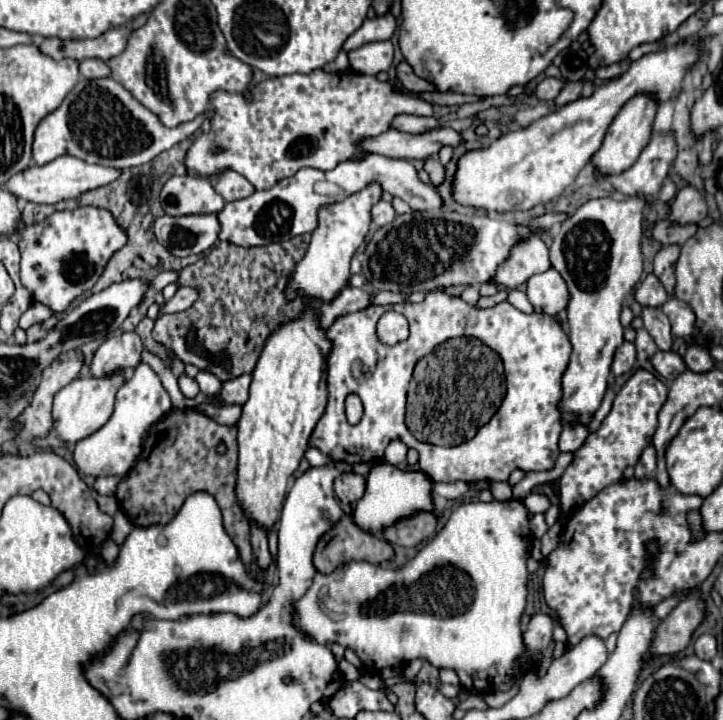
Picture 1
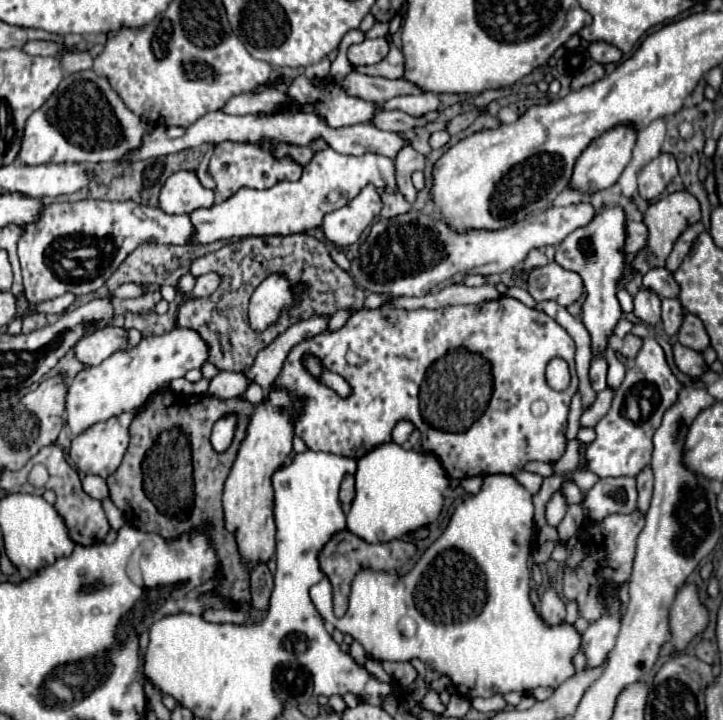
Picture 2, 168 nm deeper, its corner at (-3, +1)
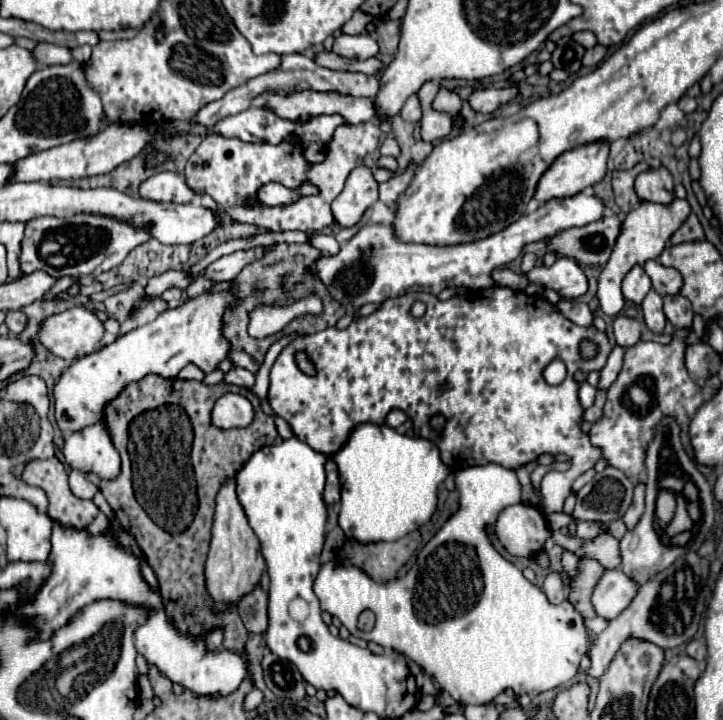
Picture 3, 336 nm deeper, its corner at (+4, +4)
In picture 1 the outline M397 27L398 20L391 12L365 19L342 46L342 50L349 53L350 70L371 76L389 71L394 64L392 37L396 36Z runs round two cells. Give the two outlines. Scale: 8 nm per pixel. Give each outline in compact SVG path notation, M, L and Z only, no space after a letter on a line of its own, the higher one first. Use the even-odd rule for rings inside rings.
M391 12L373 19L365 19L363 25L345 40L342 50L349 53L350 50L359 48L363 44L368 44L368 42L390 40L396 36L397 27L398 20L393 17Z
M392 39L368 42L350 50L348 56L350 70L356 74L376 76L389 71L394 64L394 45Z

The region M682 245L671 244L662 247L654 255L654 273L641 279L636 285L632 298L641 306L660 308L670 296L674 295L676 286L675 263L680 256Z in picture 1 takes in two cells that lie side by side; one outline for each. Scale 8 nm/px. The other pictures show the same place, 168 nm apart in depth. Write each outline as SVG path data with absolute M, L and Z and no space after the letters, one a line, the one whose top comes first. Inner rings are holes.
M671 244L662 247L654 255L654 274L659 278L669 295L674 295L676 286L675 263L680 256L682 245Z
M650 273L646 278L641 279L636 285L632 298L641 306L660 308L671 295L665 291L665 287L654 273Z

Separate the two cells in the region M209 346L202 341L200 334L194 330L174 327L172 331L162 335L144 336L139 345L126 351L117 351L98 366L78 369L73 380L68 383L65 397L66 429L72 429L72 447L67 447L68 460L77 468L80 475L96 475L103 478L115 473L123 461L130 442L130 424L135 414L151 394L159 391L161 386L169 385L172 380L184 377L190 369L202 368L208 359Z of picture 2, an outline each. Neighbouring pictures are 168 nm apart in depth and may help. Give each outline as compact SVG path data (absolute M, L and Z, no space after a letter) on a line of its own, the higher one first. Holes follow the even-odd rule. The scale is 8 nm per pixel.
M174 327L162 335L144 336L139 345L126 351L117 351L98 366L78 369L68 383L65 397L66 429L72 429L72 437L95 425L108 421L125 411L141 408L151 394L172 380L184 377L190 369L202 368L208 359L209 346L194 330Z
M139 408L125 411L116 415L108 421L95 423L80 435L72 437L72 447L67 447L68 460L72 466L77 468L80 475L96 475L103 478L110 477L111 473L115 473L123 461L124 454L128 449L130 442L130 424L134 421L135 414L139 413Z

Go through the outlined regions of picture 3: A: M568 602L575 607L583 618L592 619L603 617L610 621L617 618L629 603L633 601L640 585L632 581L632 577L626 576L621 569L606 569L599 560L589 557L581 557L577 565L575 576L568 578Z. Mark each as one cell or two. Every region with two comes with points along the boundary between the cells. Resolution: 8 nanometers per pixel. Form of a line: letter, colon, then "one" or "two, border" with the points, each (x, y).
A: two, border (606, 569), (595, 584), (590, 595), (590, 602), (596, 615)

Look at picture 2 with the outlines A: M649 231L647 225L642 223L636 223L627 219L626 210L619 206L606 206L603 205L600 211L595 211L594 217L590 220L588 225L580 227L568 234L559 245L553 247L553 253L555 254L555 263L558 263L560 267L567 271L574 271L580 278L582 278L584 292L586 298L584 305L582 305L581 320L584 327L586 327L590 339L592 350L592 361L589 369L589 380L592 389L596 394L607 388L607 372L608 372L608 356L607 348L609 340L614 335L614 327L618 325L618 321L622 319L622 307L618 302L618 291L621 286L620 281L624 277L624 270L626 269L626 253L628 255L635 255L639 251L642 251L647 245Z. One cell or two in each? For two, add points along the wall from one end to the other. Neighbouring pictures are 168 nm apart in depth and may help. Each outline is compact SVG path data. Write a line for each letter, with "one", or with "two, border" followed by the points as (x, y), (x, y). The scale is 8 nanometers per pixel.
A: two, border (627, 219), (625, 222), (625, 244), (623, 246), (626, 252)

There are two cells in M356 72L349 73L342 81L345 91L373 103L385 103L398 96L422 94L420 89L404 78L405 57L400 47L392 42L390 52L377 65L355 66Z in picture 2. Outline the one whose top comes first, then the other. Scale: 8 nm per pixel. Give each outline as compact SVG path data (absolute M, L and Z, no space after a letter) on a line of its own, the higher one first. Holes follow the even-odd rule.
M392 42L390 52L384 60L379 61L377 65L355 66L356 72L372 77L384 77L385 79L396 80L403 79L405 72L405 57L401 53L400 47Z
M358 72L346 75L342 81L342 86L350 95L378 104L385 103L394 97L425 92L407 79L390 80L384 77L363 75L363 73Z

